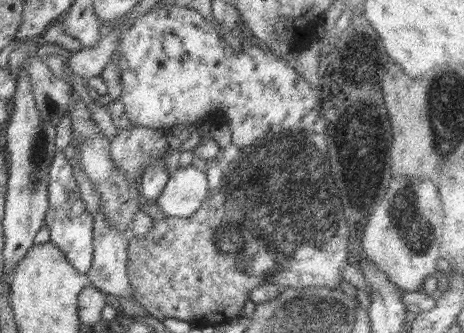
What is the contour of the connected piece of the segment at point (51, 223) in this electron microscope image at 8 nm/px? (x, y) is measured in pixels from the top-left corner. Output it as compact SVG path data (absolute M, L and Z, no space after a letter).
M56 151L51 161L49 171L49 210L47 211L44 226L50 230L50 241L58 246L65 258L79 271L87 275L92 265L94 253L93 246L93 221L86 208L86 203L81 199L79 187L73 177L72 166L63 151Z

